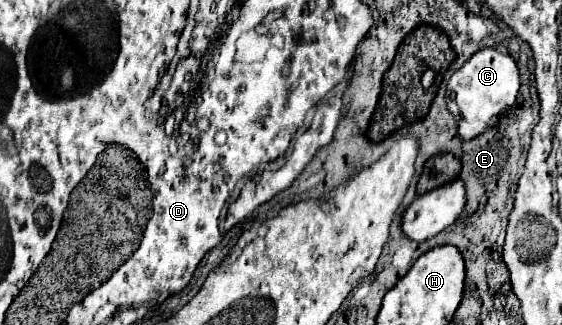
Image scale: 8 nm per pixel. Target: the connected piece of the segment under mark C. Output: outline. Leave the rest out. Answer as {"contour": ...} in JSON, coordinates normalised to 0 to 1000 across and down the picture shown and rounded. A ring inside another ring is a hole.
{"contour":[[[858,151],[843,163],[822,212],[815,212],[797,249],[794,323],[815,378],[819,428],[843,428],[872,391],[872,366],[897,354],[918,311],[925,274],[925,231],[915,182],[904,163],[883,151]],[[808,286],[808,311],[804,311]]]}

